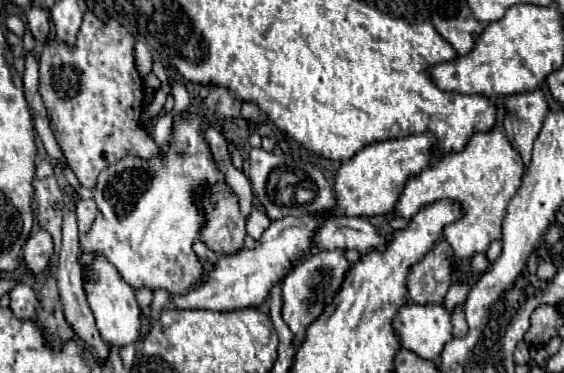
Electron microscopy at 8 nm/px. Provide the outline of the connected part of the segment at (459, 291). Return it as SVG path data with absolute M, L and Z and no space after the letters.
M459 279L459 281L449 289L449 293L445 295L445 303L443 303L443 305L447 307L447 311L451 311L455 305L463 303L465 297L467 297L467 291L469 291L469 285Z

